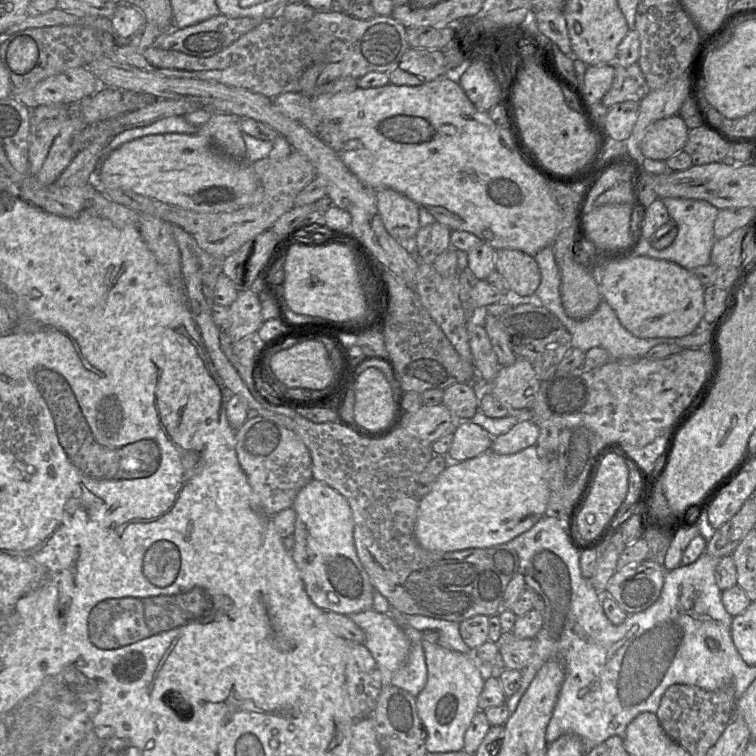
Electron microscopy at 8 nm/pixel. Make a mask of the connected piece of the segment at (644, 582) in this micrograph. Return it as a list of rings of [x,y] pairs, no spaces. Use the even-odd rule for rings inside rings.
[[[643,560],[616,570],[606,594],[629,615],[652,606],[660,596],[667,570],[652,560]]]

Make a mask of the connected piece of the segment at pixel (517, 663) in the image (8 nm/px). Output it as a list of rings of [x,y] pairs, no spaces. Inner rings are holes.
[[[502,633],[496,643],[500,658],[507,669],[522,671],[529,663],[534,651],[534,639],[519,639],[513,633]]]

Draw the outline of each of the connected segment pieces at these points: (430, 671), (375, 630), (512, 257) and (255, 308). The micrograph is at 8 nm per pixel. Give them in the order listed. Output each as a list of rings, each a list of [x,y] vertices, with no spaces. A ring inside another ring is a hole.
[[[425,640],[422,646],[428,677],[424,689],[416,697],[416,706],[427,733],[426,750],[430,753],[462,751],[465,733],[479,711],[478,699],[485,683],[475,650],[473,655],[467,655]]]
[[[369,609],[351,614],[349,617],[365,634],[363,645],[370,651],[381,673],[382,687],[391,685],[393,675],[408,657],[412,642],[395,619],[387,613]]]
[[[496,249],[495,270],[520,296],[532,295],[540,285],[541,272],[533,256],[514,249]]]
[[[249,289],[238,292],[236,300],[229,307],[229,314],[231,325],[224,332],[232,343],[255,336],[263,323],[259,297]]]

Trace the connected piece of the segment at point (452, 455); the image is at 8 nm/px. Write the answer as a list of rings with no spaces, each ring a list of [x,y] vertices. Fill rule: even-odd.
[[[461,421],[448,451],[450,460],[465,461],[490,449],[492,436],[481,426]]]

